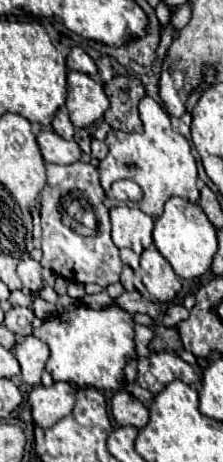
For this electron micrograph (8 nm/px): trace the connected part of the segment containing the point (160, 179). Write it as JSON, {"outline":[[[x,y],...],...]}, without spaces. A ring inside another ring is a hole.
{"outline":[[[144,97],[138,109],[140,109],[140,119],[144,123],[142,133],[124,133],[124,131],[112,129],[106,137],[106,145],[110,151],[106,159],[100,161],[100,167],[98,167],[102,187],[108,193],[104,199],[104,205],[108,209],[120,205],[120,201],[110,197],[110,185],[120,179],[132,179],[134,183],[140,185],[144,197],[136,203],[136,207],[152,215],[154,219],[162,215],[164,203],[170,197],[182,197],[190,203],[198,203],[200,199],[198,173],[196,173],[196,163],[194,163],[194,155],[190,153],[188,141],[178,131],[172,129],[168,113],[152,97]],[[128,163],[134,163],[136,169],[128,169]]]}

